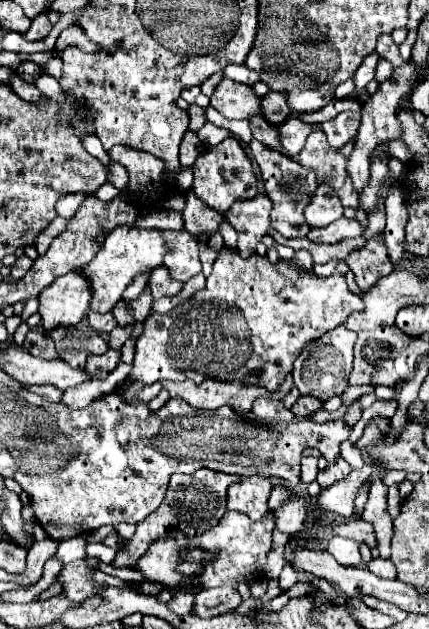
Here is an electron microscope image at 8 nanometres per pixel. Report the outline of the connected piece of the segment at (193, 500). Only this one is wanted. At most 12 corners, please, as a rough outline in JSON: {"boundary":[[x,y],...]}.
{"boundary":[[173,474],[113,566],[135,566],[153,540],[209,530],[239,476]]}

